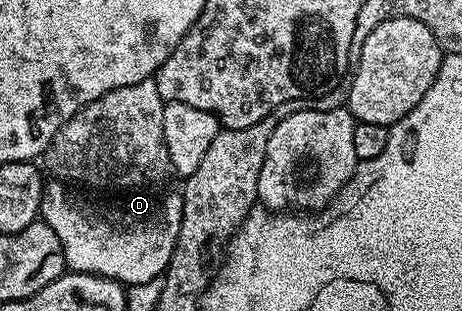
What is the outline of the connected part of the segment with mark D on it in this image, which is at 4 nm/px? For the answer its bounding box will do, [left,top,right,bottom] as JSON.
[49,77,183,240]

